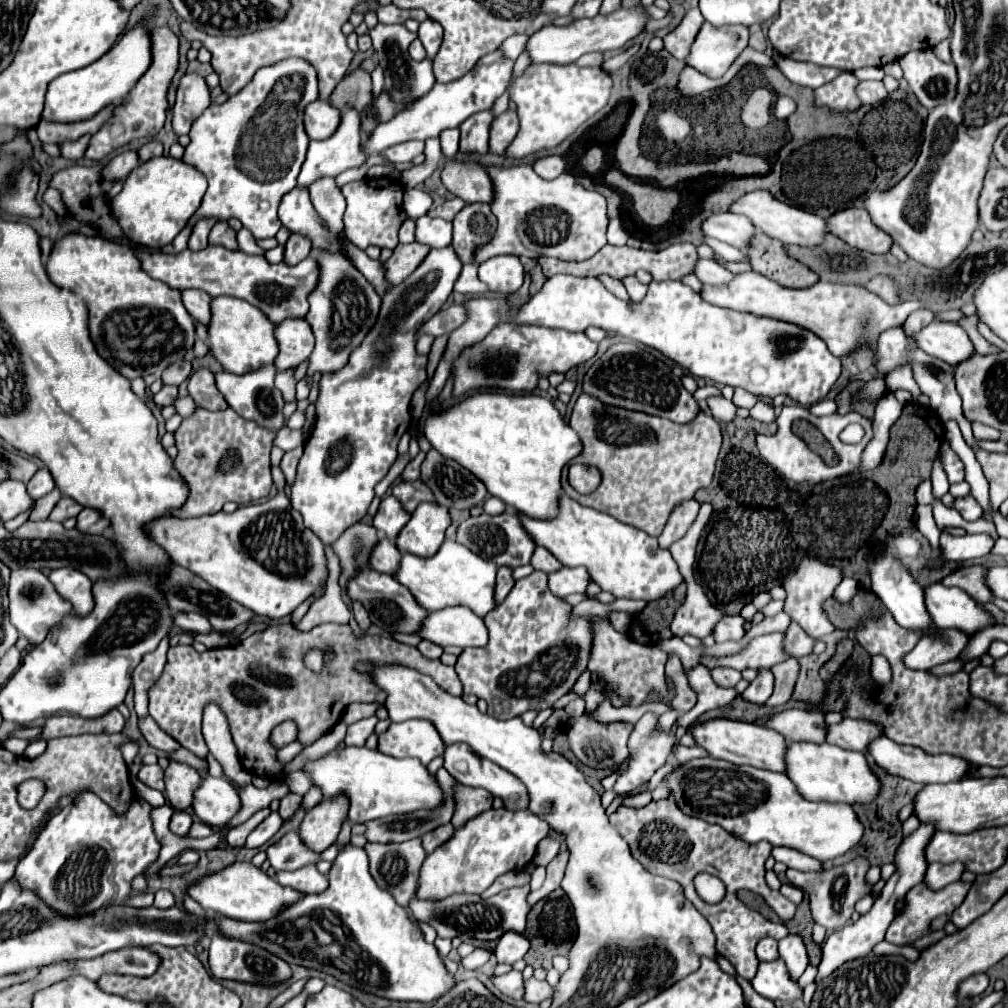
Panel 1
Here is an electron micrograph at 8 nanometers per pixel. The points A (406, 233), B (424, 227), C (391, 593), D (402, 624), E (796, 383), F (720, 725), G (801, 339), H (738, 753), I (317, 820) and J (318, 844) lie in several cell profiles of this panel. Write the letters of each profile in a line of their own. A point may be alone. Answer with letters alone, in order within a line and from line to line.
A
B
C D
E G
F H
I J

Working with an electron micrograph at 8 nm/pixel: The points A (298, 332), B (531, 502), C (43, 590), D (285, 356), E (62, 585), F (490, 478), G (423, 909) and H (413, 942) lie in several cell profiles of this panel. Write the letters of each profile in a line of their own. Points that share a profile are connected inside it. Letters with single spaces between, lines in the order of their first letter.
A D
B F
C
E
G
H

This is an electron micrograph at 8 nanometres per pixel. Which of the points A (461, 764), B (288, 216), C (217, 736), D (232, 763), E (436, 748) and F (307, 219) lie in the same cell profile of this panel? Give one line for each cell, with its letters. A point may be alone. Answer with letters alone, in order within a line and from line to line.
A
B F
C D
E

